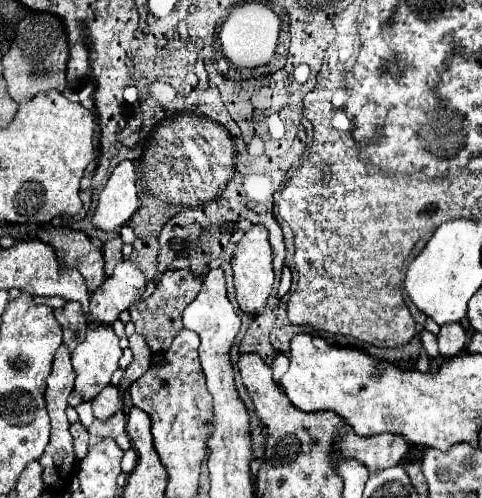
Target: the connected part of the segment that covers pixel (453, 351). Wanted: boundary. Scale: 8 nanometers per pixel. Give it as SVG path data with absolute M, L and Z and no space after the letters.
M446 324L438 334L438 348L442 358L454 358L462 352L466 344L466 332L462 324Z

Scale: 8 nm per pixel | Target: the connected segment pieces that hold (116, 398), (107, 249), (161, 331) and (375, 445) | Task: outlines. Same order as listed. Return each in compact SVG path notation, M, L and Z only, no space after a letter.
M106 386L94 400L92 400L92 410L98 420L106 420L118 410L122 410L122 398L116 386Z
M114 236L112 240L106 240L104 246L102 246L102 254L104 254L104 260L106 260L106 276L112 274L112 268L114 264L122 258L122 238L120 236Z
M166 270L156 284L156 290L150 298L140 300L140 304L134 304L130 308L132 322L136 324L136 332L144 334L148 346L152 352L164 352L172 344L172 336L182 328L182 312L184 308L196 298L196 292L200 292L200 280L190 270Z
M348 428L336 452L342 460L358 460L368 468L370 474L376 474L380 470L396 466L408 452L408 442L396 434L360 438Z

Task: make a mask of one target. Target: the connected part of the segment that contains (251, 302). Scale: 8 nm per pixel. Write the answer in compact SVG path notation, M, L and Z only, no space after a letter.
M254 224L244 238L236 244L234 256L232 256L232 270L234 270L234 288L236 288L236 300L240 304L240 310L250 316L258 316L266 308L266 300L272 292L274 284L274 272L272 272L272 248L268 242L268 232L264 226Z

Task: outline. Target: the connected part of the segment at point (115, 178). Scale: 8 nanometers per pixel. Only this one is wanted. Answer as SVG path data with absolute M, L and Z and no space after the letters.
M122 160L110 174L104 190L100 192L92 224L106 232L118 232L130 216L138 210L140 198L134 186L136 170L130 160Z

